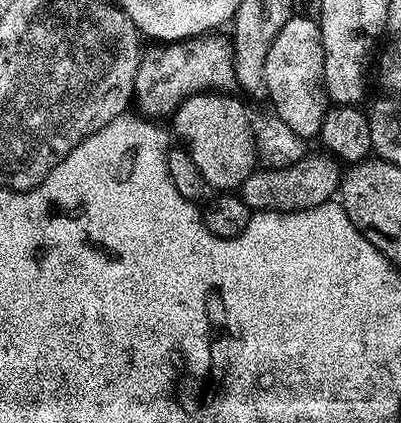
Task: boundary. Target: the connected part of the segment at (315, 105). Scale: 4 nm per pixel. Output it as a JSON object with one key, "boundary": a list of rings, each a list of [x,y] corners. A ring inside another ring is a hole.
{"boundary":[[[293,16],[282,24],[282,32],[274,36],[274,44],[270,44],[270,53],[266,55],[266,88],[268,89],[267,101],[272,102],[275,117],[280,118],[298,136],[312,140],[319,135],[322,120],[330,109],[328,93],[324,91],[324,45],[320,35],[320,23],[315,18],[301,18]]]}

